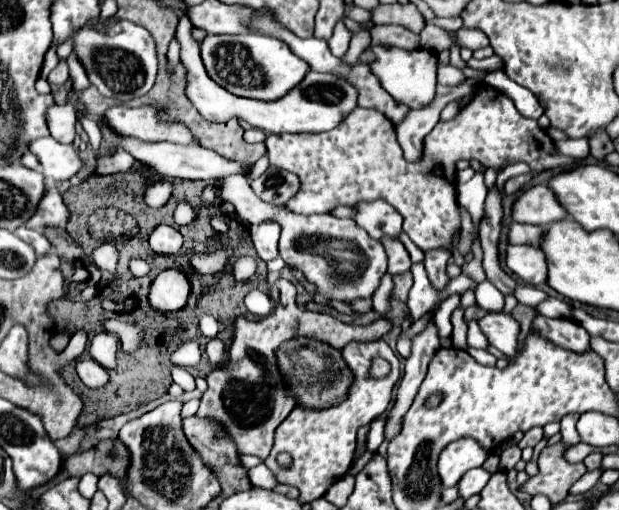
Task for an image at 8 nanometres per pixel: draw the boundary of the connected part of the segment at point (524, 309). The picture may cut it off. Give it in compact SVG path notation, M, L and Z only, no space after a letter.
M519 304L517 308L513 308L513 310L511 310L511 316L519 322L517 352L520 352L529 332L529 324L531 324L531 320L533 320L537 314L535 314L535 310L533 310L531 306L523 306L523 304Z

